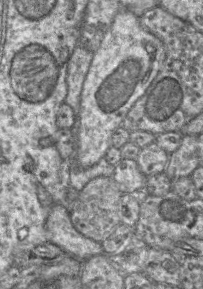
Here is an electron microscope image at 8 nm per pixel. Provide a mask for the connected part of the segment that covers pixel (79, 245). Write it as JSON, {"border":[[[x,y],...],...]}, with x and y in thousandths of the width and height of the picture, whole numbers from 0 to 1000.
{"border":[[[266,706],[222,772],[236,837],[291,851],[335,882],[419,900],[502,879],[493,837],[409,817],[360,782],[330,706]]]}

